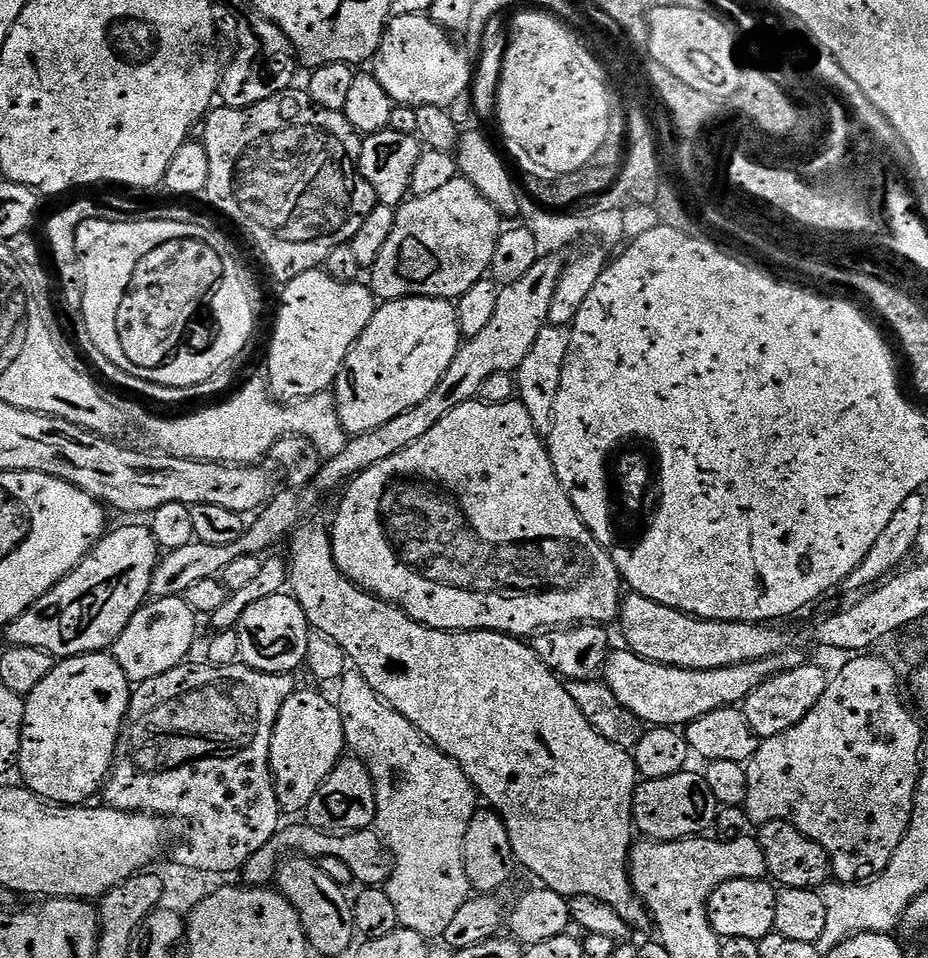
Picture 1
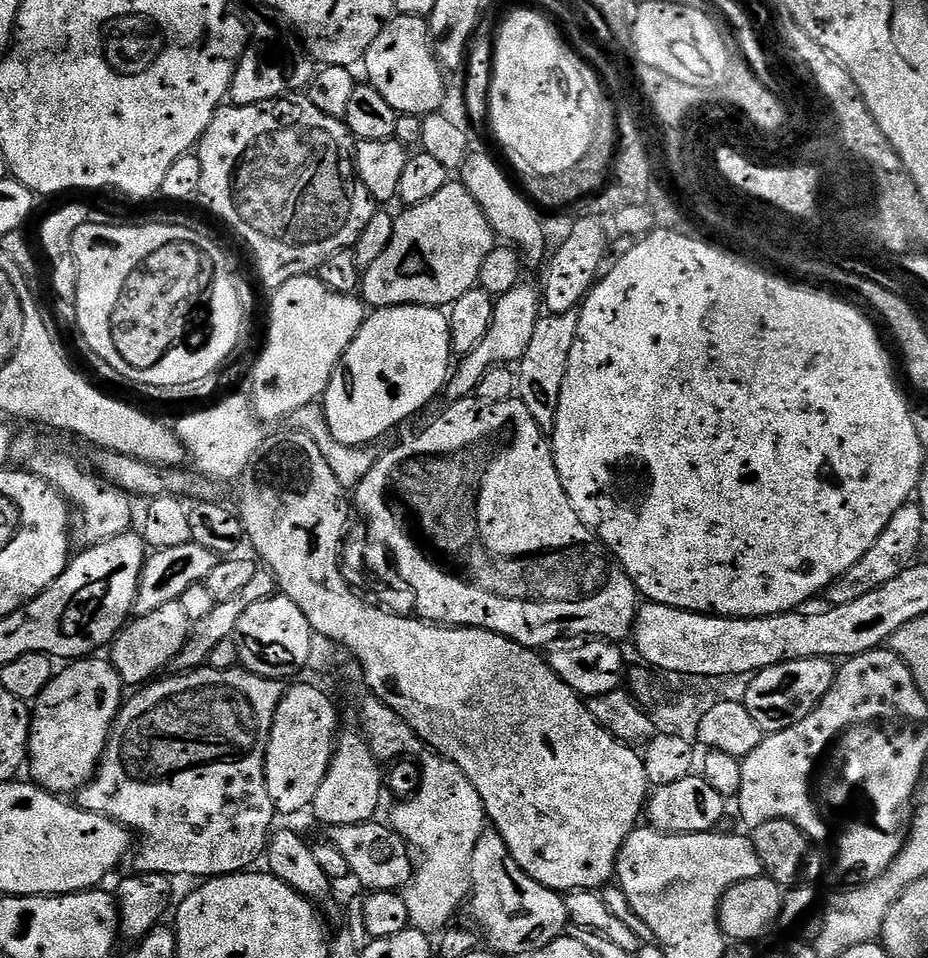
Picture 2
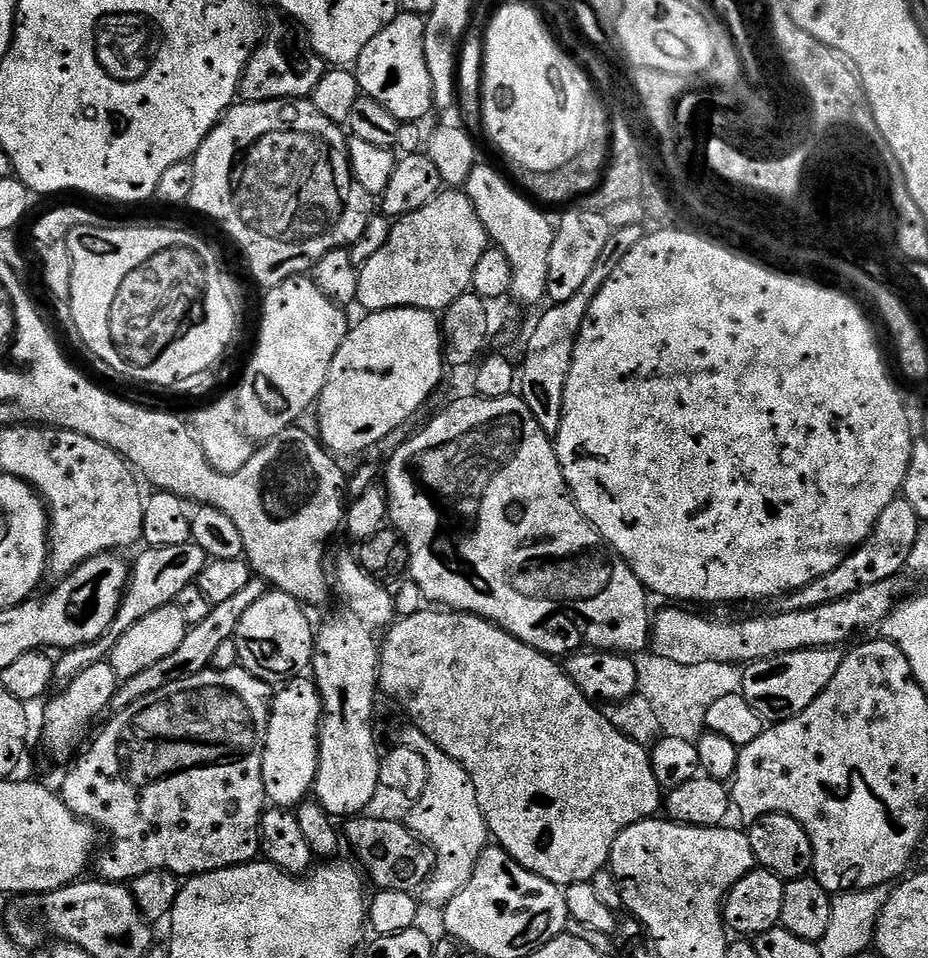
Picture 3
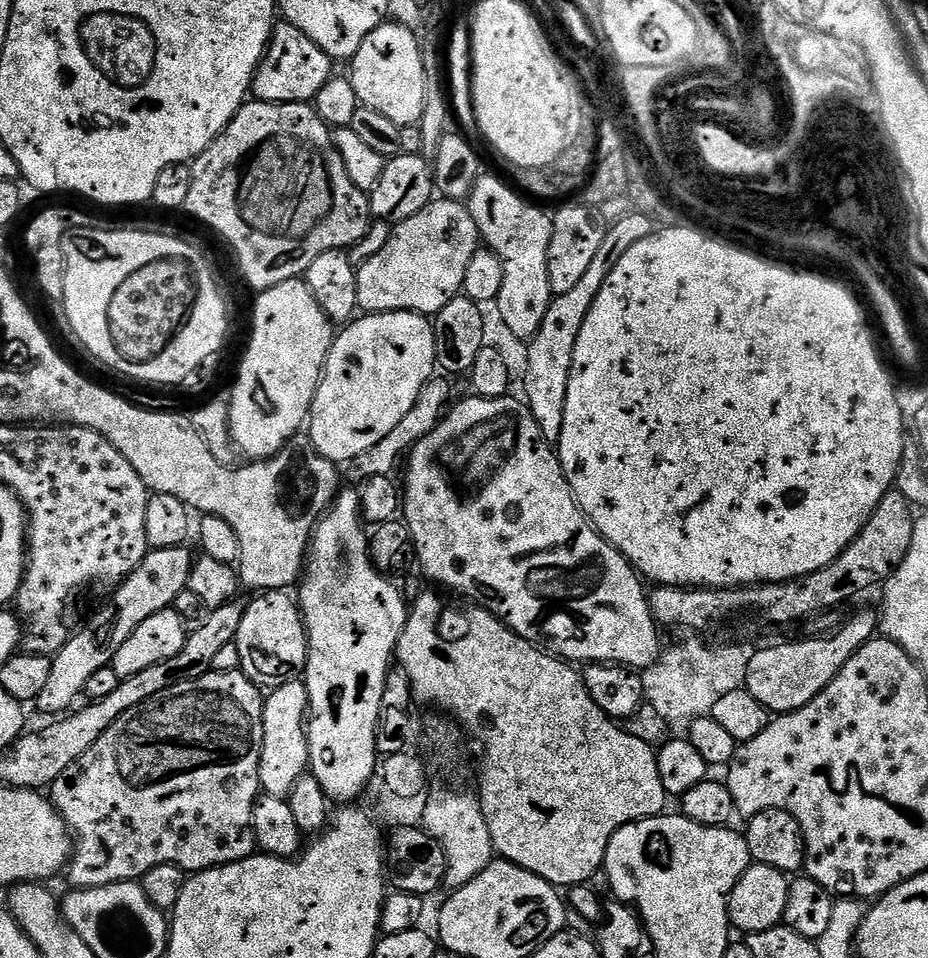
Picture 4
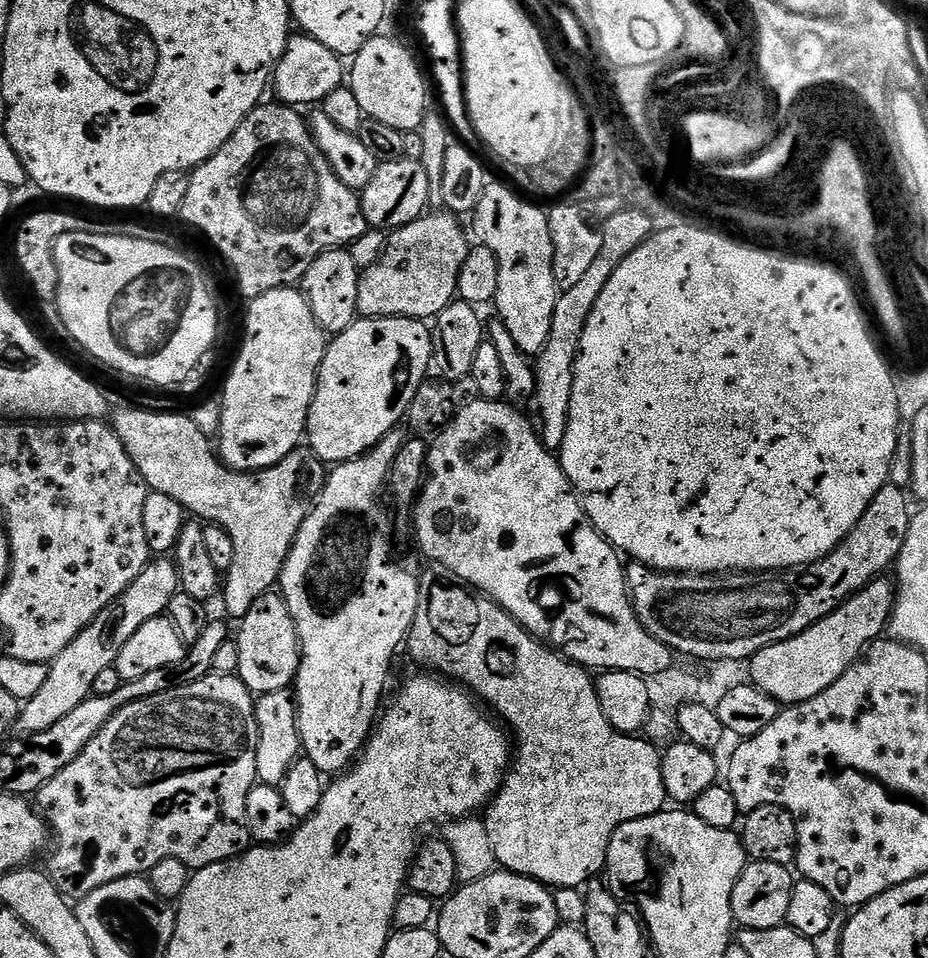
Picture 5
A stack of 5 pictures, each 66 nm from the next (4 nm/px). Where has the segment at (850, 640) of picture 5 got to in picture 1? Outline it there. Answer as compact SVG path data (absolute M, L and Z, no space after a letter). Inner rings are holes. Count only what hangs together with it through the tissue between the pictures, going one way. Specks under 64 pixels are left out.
M805 662L800 668L772 676L745 698L742 711L746 722L750 722L754 734L761 738L777 736L790 730L790 726L798 726L798 722L802 722L802 718L806 718L806 714L818 706L818 698L826 694L829 679L829 673L824 673L812 662Z

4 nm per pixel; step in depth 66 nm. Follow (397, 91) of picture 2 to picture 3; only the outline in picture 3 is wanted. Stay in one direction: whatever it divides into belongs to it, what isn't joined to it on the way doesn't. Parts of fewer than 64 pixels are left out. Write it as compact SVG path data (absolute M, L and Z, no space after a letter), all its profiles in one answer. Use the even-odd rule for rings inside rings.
M404 12L394 18L394 22L390 22L387 26L377 34L377 36L368 43L366 50L362 50L358 61L358 75L360 77L361 93L370 98L374 98L378 102L382 102L382 106L386 106L386 110L390 110L390 114L394 114L394 118L400 121L406 120L422 120L429 115L428 111L433 111L434 105L432 103L432 76L428 73L428 63L426 62L426 54L424 53L424 25L426 23L425 17L416 16L412 12Z

